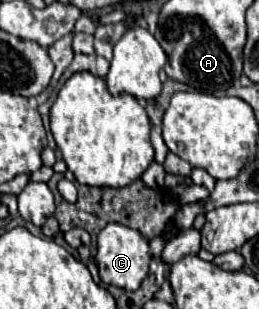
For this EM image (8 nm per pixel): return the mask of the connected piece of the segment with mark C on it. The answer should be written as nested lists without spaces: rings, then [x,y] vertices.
[[[108,223],[100,235],[98,235],[98,255],[96,263],[100,269],[100,279],[106,285],[116,285],[126,291],[136,291],[142,283],[142,279],[148,275],[148,263],[150,263],[150,249],[148,241],[142,237],[140,231],[126,227],[122,223]]]

